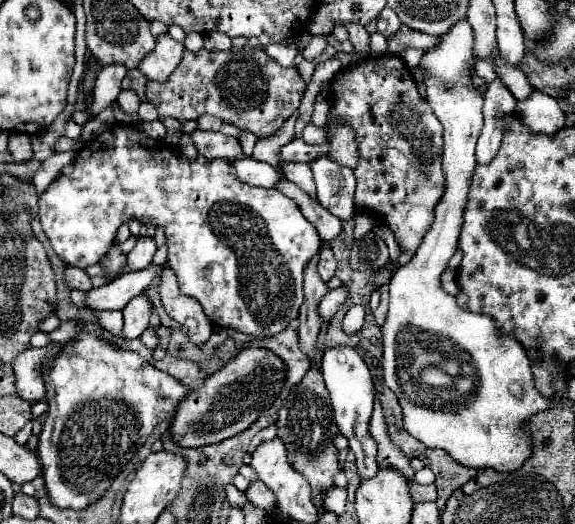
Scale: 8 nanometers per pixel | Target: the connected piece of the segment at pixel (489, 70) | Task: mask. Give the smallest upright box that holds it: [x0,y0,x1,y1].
[476,59,496,81]

